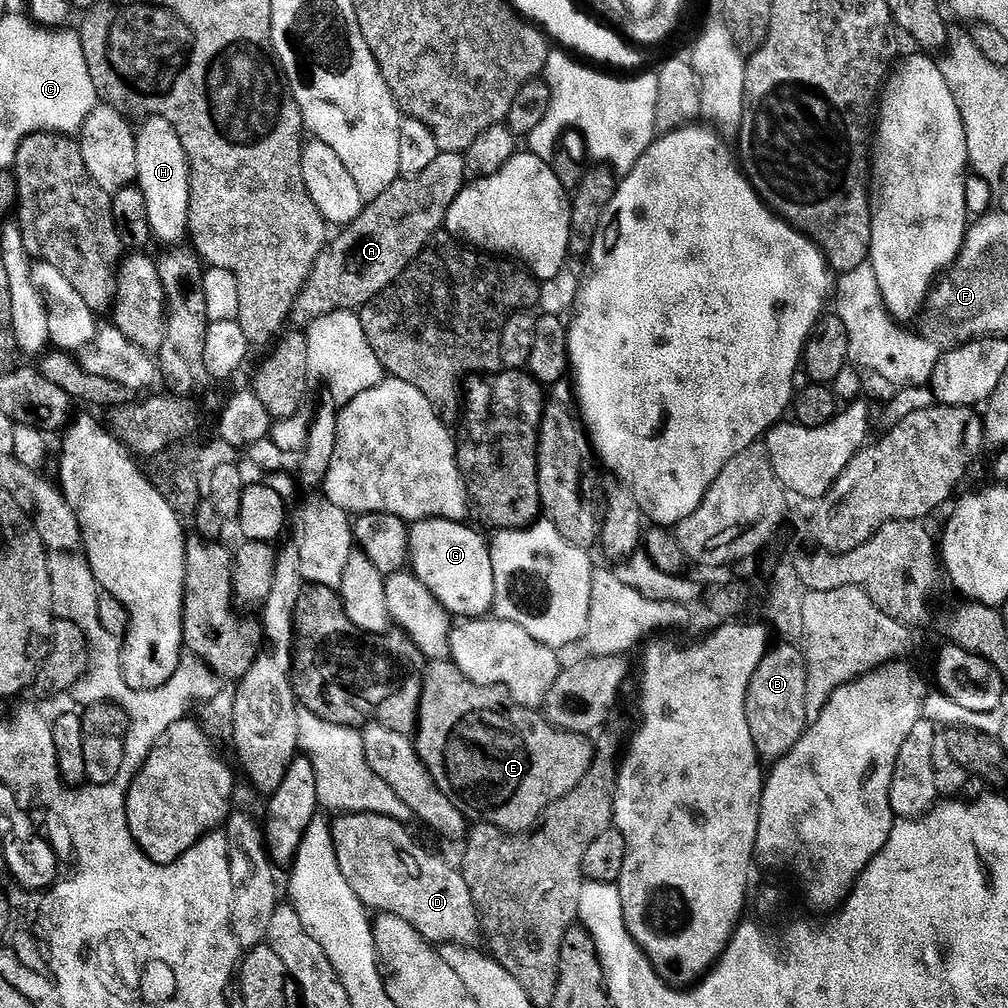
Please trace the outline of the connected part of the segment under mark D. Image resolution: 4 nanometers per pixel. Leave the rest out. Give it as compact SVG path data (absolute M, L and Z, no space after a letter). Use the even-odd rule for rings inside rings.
M349 812L337 815L335 820L330 829L338 866L342 868L346 882L350 882L350 890L358 894L365 908L376 914L394 914L394 918L410 922L410 926L414 926L414 930L418 930L418 934L433 946L472 946L476 939L481 939L480 921L463 871L456 869L455 872L446 861L419 848L404 829L405 825L389 816Z

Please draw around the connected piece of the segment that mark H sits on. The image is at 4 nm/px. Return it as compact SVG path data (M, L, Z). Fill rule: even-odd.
M161 116L147 117L141 124L135 131L136 186L146 201L153 237L162 244L176 244L185 239L188 230L189 168L185 148L177 131Z

